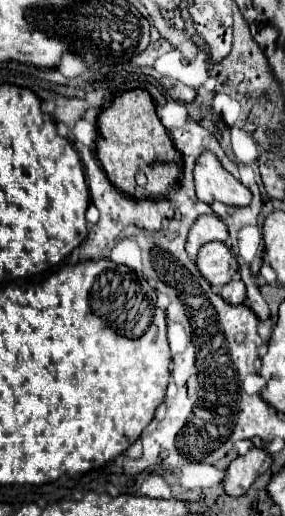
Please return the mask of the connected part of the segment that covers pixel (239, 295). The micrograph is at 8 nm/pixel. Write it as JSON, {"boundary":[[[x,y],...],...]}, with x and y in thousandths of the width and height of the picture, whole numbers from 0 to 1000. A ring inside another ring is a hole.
{"boundary":[[[825,541],[775,560],[775,576],[818,591],[860,587],[860,572],[867,572],[867,564],[860,564],[860,548],[846,541]]]}

